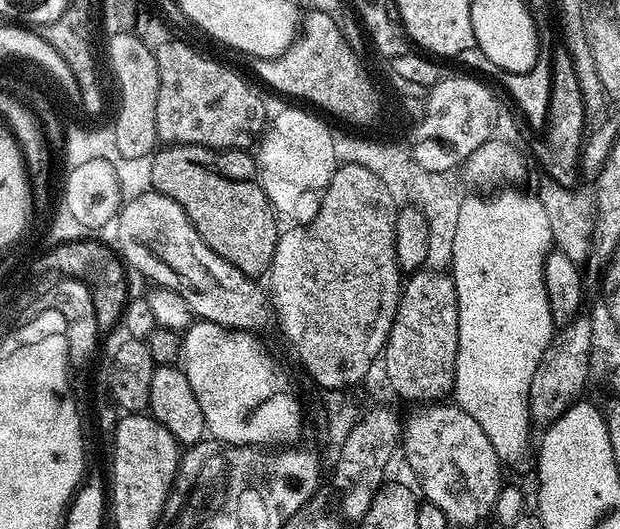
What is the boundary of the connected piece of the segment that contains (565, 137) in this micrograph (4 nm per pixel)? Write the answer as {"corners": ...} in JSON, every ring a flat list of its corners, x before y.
{"corners":[[562,43,556,44,555,55,551,59,551,95,550,111,547,113,547,127,545,139,537,147,537,157,547,174,564,189,572,190,579,183,579,166,581,151,586,136,587,117,583,103,583,95,577,74,574,59]]}

